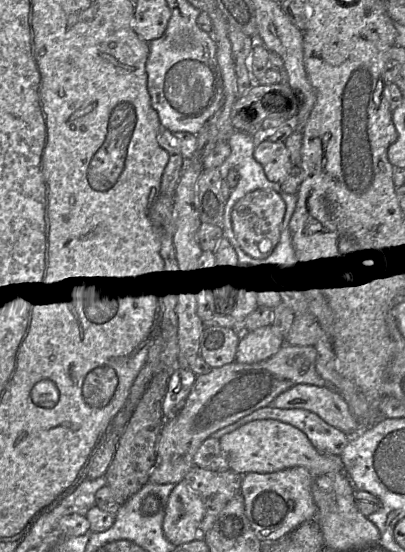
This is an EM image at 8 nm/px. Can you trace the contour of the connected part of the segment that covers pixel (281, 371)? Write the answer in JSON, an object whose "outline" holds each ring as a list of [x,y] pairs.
{"outline":[[[284,344],[272,357],[252,364],[232,362],[196,377],[196,381],[183,407],[171,418],[165,419],[157,441],[157,458],[150,474],[149,482],[156,484],[177,484],[184,480],[190,469],[195,466],[194,455],[201,444],[218,430],[235,423],[252,412],[269,406],[281,393],[297,384],[326,386],[324,379],[316,371],[317,351],[314,346]]]}

